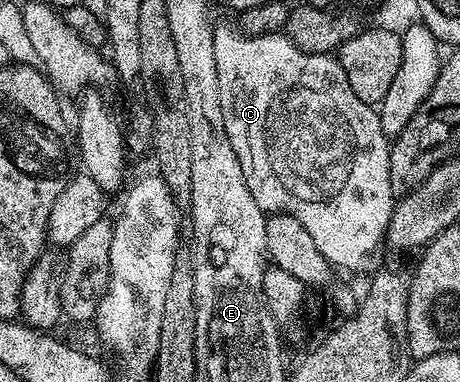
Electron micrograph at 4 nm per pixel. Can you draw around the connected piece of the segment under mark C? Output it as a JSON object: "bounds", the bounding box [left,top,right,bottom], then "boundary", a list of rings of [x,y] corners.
{"bounds":[213,23,395,269],"boundary":[[[218,23],[213,29],[213,45],[215,46],[215,74],[219,78],[219,106],[223,106],[223,126],[227,126],[227,138],[231,138],[231,146],[239,158],[239,166],[243,170],[247,190],[251,190],[251,198],[255,198],[261,211],[266,214],[286,212],[299,222],[303,222],[307,234],[311,234],[315,246],[319,246],[319,254],[323,254],[323,258],[327,258],[334,269],[363,267],[368,262],[369,255],[383,244],[395,203],[389,169],[391,140],[380,129],[378,109],[360,100],[355,95],[355,90],[351,90],[351,82],[347,82],[347,74],[343,70],[340,59],[329,54],[316,56],[299,50],[284,34],[250,36],[240,27],[232,28],[229,24]]]}

